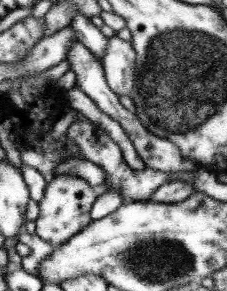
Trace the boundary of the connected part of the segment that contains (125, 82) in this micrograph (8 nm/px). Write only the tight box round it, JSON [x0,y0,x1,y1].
[101,34,136,97]

